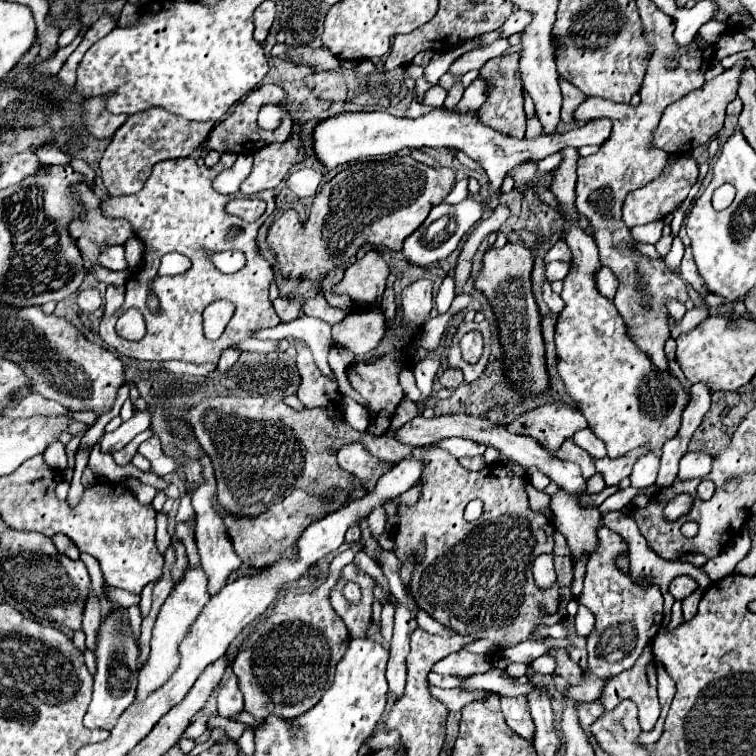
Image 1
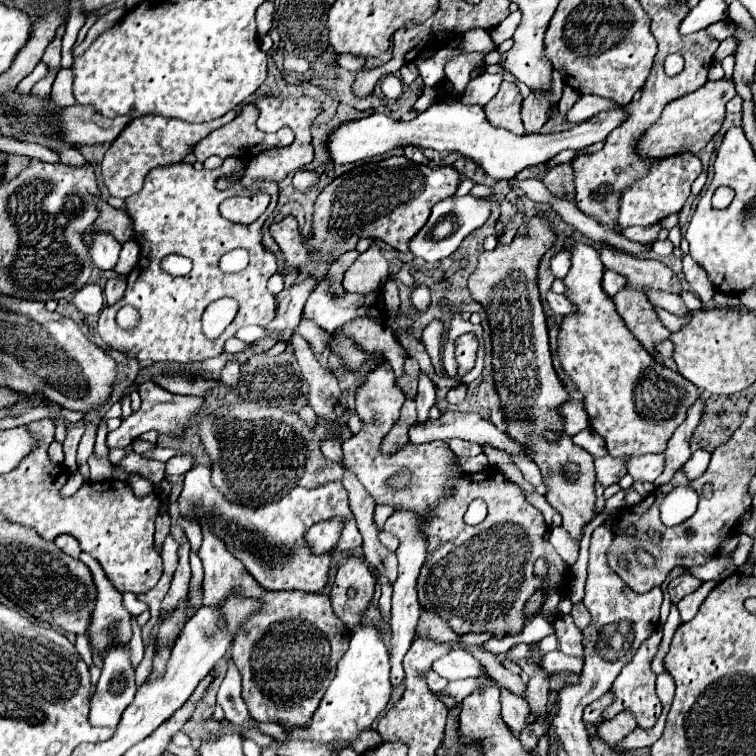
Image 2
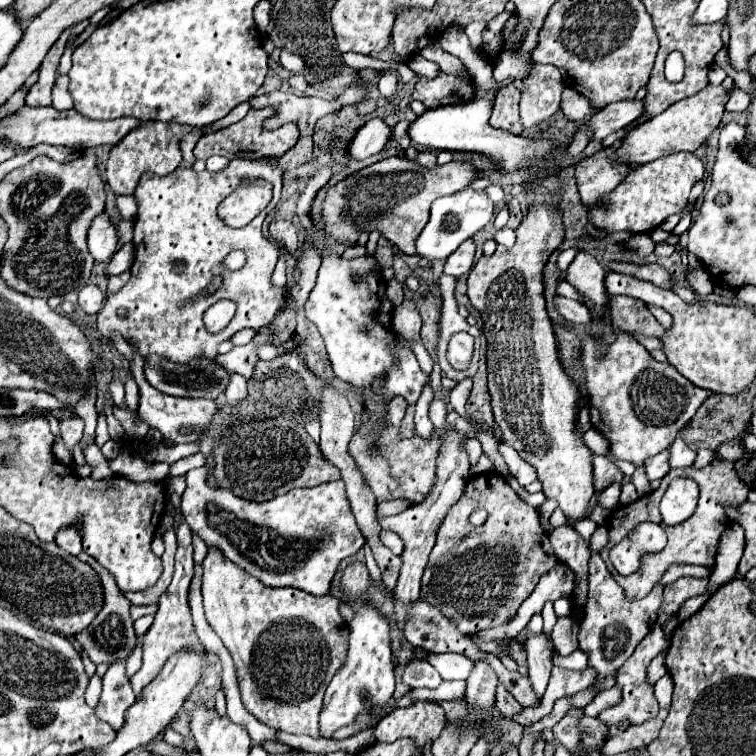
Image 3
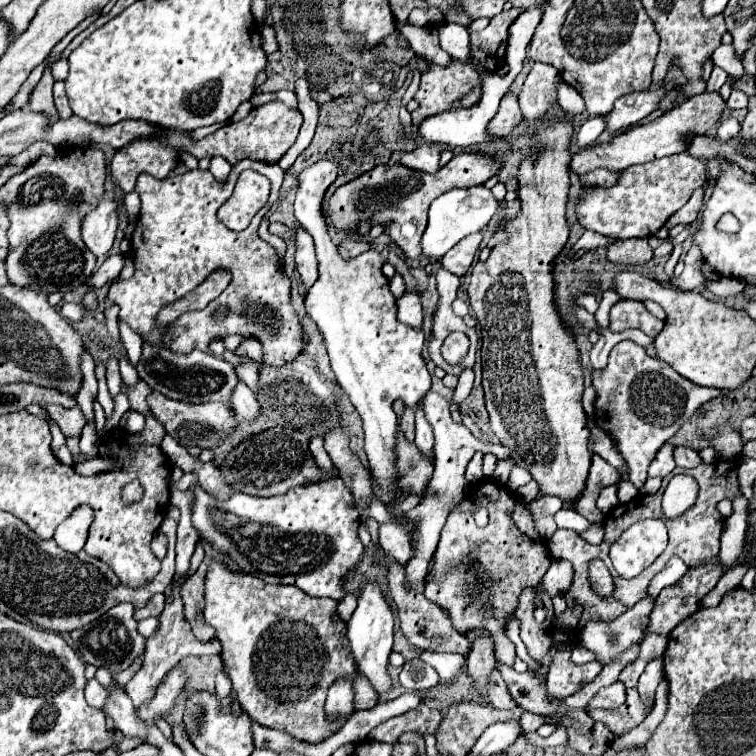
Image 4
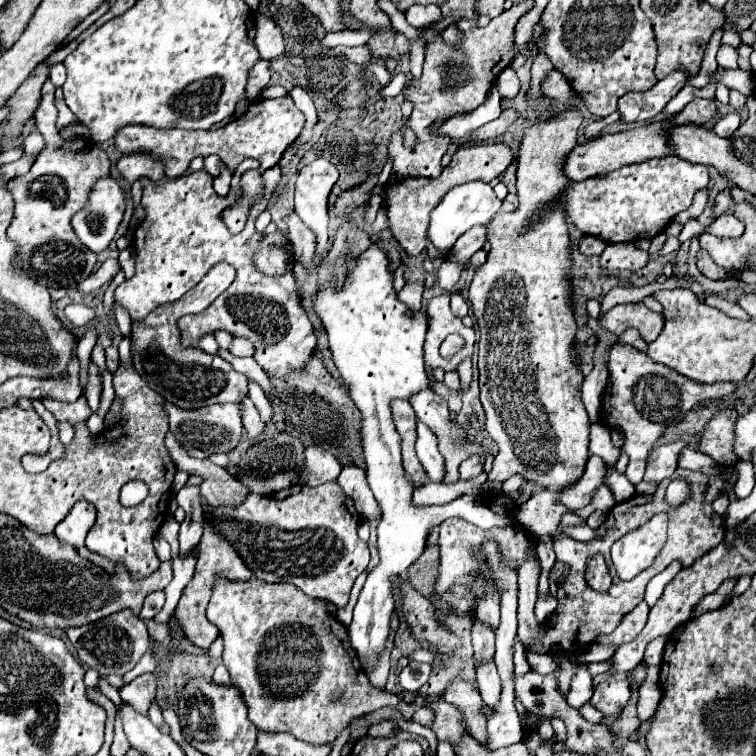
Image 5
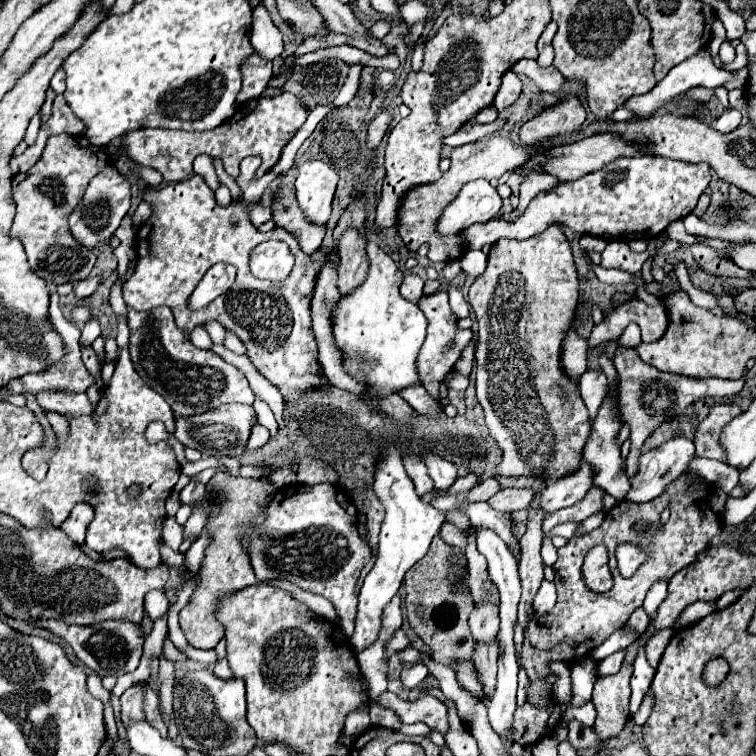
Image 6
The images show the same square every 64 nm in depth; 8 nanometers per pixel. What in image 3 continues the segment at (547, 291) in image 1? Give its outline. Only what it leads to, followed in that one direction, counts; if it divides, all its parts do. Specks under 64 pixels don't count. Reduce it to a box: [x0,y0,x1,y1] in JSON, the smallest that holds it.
[554,296,590,322]

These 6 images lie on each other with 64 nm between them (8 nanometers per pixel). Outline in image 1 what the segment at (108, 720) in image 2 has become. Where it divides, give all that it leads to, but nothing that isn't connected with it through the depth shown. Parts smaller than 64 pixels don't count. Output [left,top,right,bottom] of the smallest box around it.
[84,606,138,730]

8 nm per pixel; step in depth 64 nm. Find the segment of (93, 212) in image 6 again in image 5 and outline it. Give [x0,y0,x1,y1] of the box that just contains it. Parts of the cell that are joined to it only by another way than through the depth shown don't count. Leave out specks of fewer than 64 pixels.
[72,176,126,254]

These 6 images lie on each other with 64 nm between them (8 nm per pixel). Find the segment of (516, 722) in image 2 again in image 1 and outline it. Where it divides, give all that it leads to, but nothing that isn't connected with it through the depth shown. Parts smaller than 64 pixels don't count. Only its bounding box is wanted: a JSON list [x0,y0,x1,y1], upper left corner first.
[502,696,534,740]

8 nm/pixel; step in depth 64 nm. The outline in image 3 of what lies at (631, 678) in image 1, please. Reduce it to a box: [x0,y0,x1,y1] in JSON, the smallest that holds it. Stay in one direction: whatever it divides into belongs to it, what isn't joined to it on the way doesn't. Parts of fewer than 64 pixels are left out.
[598,624,666,724]

